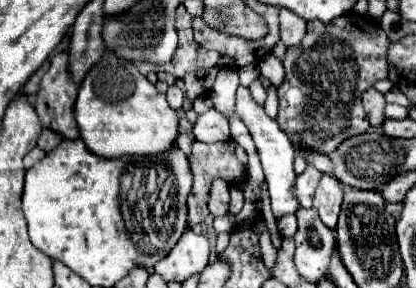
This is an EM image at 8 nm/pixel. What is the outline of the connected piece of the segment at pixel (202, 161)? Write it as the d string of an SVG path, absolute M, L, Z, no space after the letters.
M195 142L189 162L193 168L193 190L187 200L191 226L201 224L209 214L207 200L213 180L221 178L225 182L235 182L245 176L245 166L237 160L233 146L229 146L227 142L217 144Z

